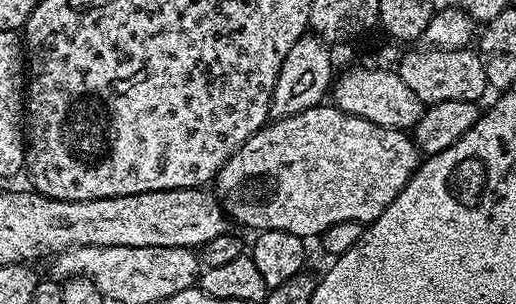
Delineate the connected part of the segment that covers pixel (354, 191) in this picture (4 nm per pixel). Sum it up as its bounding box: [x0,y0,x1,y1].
[215,103,419,239]

